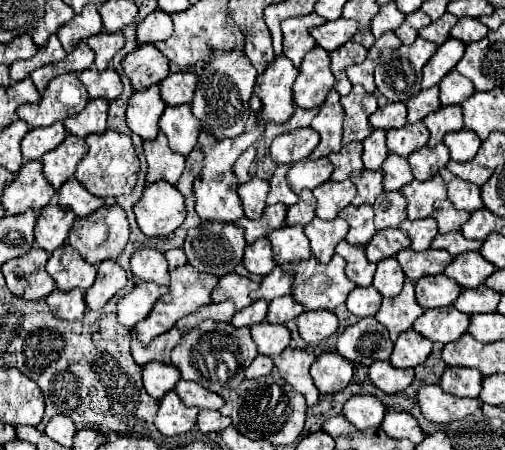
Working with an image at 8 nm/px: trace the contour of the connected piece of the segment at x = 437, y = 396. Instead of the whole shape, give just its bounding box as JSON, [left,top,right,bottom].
[416,384,480,424]

